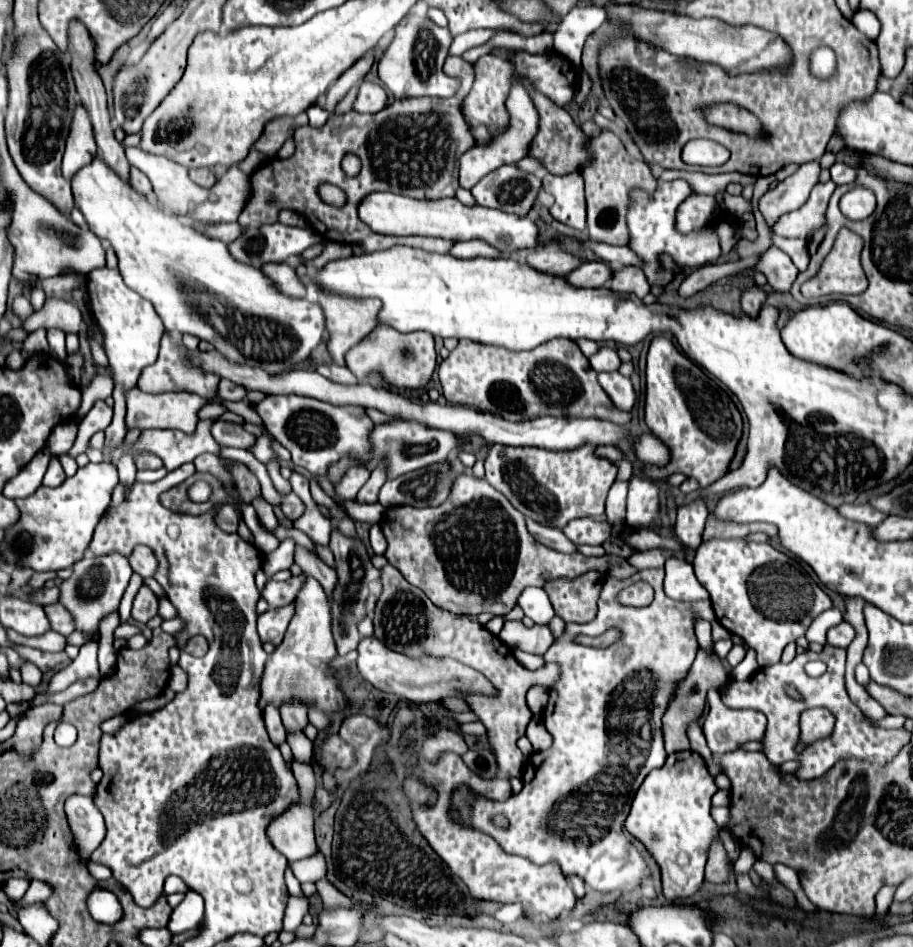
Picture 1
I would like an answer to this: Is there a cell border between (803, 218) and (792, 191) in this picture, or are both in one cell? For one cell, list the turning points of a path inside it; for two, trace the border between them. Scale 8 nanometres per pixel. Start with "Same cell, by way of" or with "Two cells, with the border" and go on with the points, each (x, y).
Two cells, with the border (771, 228), (782, 215), (802, 208), (802, 205), (806, 203), (807, 198), (810, 196), (811, 190), (819, 183)

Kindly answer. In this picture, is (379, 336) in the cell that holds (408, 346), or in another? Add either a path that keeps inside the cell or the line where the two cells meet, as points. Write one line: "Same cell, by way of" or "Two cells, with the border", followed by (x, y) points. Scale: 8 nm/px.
Same cell, by way of (395, 342)

